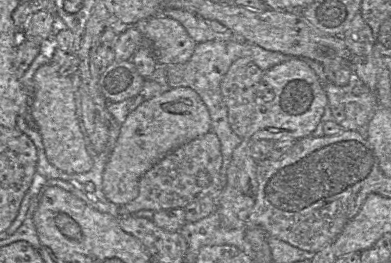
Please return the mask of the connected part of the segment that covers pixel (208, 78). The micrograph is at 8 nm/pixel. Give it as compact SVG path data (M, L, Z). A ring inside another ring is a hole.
M214 39L196 43L191 58L181 64L167 65L166 77L168 85L172 88L189 87L193 89L206 105L210 119L211 131L213 131L221 145L222 166L220 170L220 187L224 189L227 183L227 169L232 159L233 151L237 148L243 138L239 137L232 130L228 120L228 108L221 93L221 81L229 67L239 58L251 56L251 43L244 40Z

